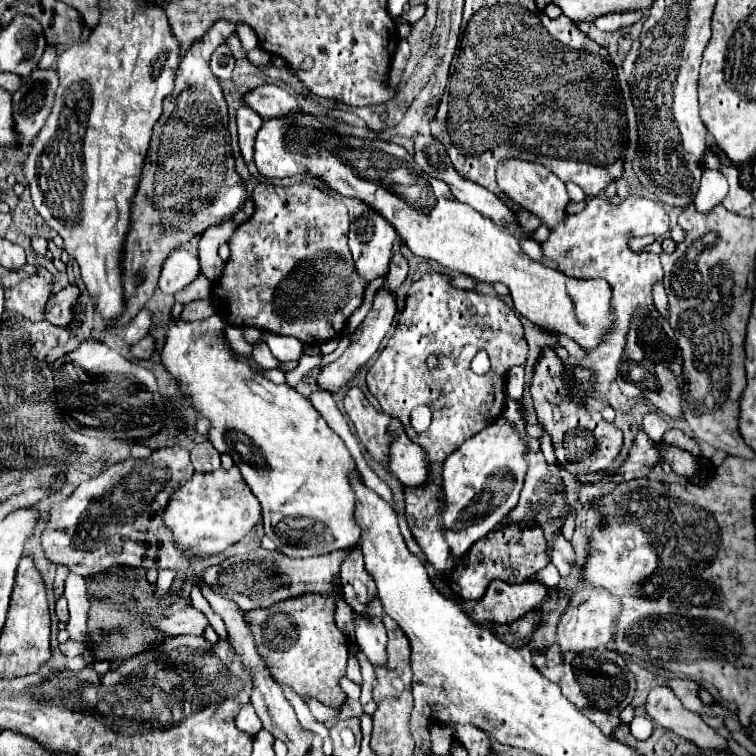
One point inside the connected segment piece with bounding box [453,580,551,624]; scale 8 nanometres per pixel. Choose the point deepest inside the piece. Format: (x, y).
(503, 603)

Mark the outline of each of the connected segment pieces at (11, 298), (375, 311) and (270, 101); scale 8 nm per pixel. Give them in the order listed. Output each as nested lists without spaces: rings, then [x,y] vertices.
[[[37,268],[37,274],[21,282],[21,286],[5,290],[5,308],[9,312],[23,314],[27,320],[43,320],[45,304],[51,296],[53,276],[45,268]]]
[[[379,288],[377,294],[375,294],[371,312],[369,312],[367,318],[363,320],[363,324],[351,334],[351,346],[343,352],[343,356],[341,356],[339,360],[327,364],[327,366],[319,372],[319,376],[317,376],[317,386],[319,386],[321,390],[327,390],[327,392],[335,394],[335,392],[341,390],[347,382],[351,382],[351,380],[355,378],[355,374],[359,372],[359,368],[361,368],[363,364],[367,364],[367,362],[373,358],[373,354],[379,350],[383,338],[387,336],[387,330],[391,328],[391,322],[393,322],[393,318],[395,318],[395,312],[397,312],[395,296],[389,294],[385,288]]]
[[[275,84],[257,86],[249,90],[243,100],[247,106],[257,110],[257,114],[261,114],[263,120],[283,118],[283,116],[301,112],[295,96],[287,88],[283,90],[281,86],[275,86]]]

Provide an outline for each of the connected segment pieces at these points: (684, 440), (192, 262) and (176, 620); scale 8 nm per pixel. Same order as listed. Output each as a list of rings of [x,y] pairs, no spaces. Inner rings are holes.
[[[671,430],[671,432],[669,432],[669,444],[677,444],[677,448],[691,452],[695,458],[701,456],[701,448],[699,448],[699,444],[697,444],[693,438],[689,438],[687,434],[683,434],[681,430]],[[673,434],[677,434],[677,442],[673,440]]]
[[[183,248],[173,250],[173,254],[169,254],[169,258],[163,264],[159,290],[165,294],[175,294],[185,286],[189,286],[199,274],[201,274],[201,266],[197,256],[189,254]]]
[[[177,604],[171,606],[165,614],[165,618],[161,618],[157,622],[157,628],[167,634],[167,636],[179,636],[179,634],[191,634],[191,636],[203,636],[205,628],[209,626],[207,616],[197,610],[191,604]]]

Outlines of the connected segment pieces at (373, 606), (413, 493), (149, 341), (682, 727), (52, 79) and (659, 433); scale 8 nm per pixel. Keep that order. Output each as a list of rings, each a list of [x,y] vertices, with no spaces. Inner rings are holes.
[[[379,600],[369,602],[367,612],[371,620],[355,616],[355,638],[361,652],[369,658],[373,666],[387,666],[387,632],[381,622],[383,608]]]
[[[427,272],[421,280],[413,282],[407,292],[405,310],[399,316],[397,328],[381,350],[379,358],[367,372],[367,386],[379,400],[383,412],[395,416],[407,436],[429,450],[431,480],[421,488],[407,488],[407,518],[417,522],[419,528],[411,528],[415,540],[425,552],[427,560],[435,570],[443,570],[451,548],[443,536],[439,524],[433,522],[435,514],[441,512],[441,470],[449,454],[453,454],[467,438],[475,436],[481,428],[493,424],[495,400],[499,394],[499,416],[505,410],[505,378],[511,366],[525,364],[529,346],[523,334],[523,326],[503,298],[481,296],[469,290],[457,290],[449,284],[449,278],[437,272]],[[479,350],[487,350],[491,358],[491,370],[485,376],[477,376],[471,370],[471,360]],[[427,356],[439,356],[439,368],[427,368]],[[415,406],[429,406],[433,422],[427,432],[415,432],[409,424],[409,414]]]
[[[149,334],[133,346],[133,356],[137,360],[147,360],[153,352],[155,352],[155,338],[149,336]]]
[[[667,686],[653,688],[645,708],[649,718],[657,726],[693,742],[697,748],[719,750],[719,752],[729,750],[727,740],[713,728],[709,728],[697,712],[683,708],[681,700]]]
[[[37,68],[25,78],[21,90],[13,94],[15,126],[23,138],[23,144],[29,144],[43,128],[47,116],[51,114],[57,86],[57,70]]]
[[[649,412],[645,418],[643,418],[643,430],[649,434],[651,440],[655,442],[661,442],[663,440],[663,434],[669,430],[669,424],[663,420],[663,416],[659,416],[657,412]]]

